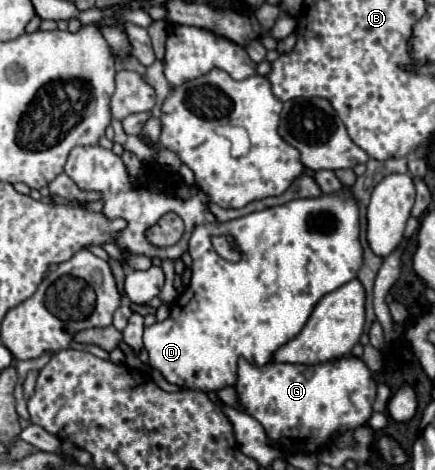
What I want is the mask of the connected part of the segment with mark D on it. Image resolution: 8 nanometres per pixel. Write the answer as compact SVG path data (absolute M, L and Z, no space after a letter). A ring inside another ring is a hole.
M349 188L313 200L291 200L289 204L265 208L265 212L253 212L225 224L197 226L189 240L189 254L193 258L191 284L173 302L167 320L145 328L143 346L149 354L149 366L159 370L169 384L187 390L219 392L237 384L239 358L245 358L253 366L267 364L279 346L301 332L313 308L325 294L355 278L363 262L363 250L359 244L359 210ZM215 234L231 234L235 238L241 252L239 262L227 262L213 250L211 236Z

